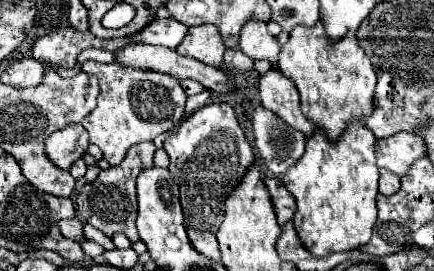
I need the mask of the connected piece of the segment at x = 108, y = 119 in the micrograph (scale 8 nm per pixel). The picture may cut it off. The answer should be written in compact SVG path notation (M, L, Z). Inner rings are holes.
M81 63L81 71L91 73L99 79L101 93L97 97L97 107L81 123L89 133L89 143L97 145L103 151L103 159L109 165L119 165L125 159L129 147L141 141L153 141L159 133L175 129L183 119L183 109L187 95L179 85L179 79L153 73L127 69L119 63Z

